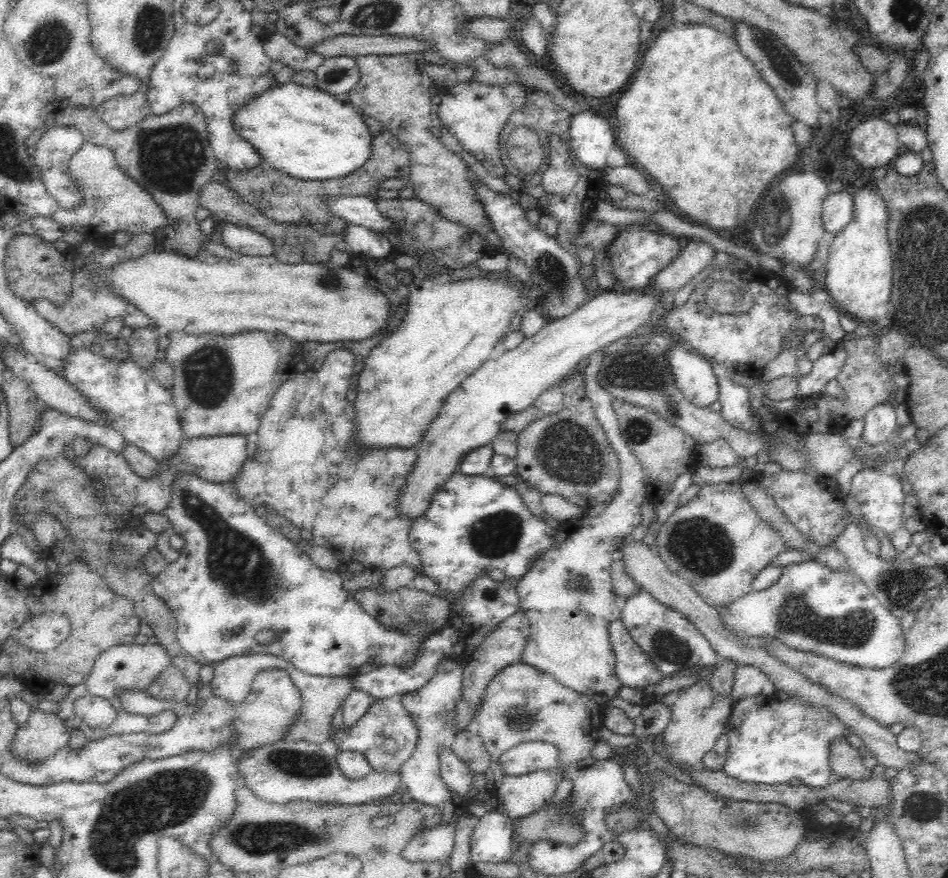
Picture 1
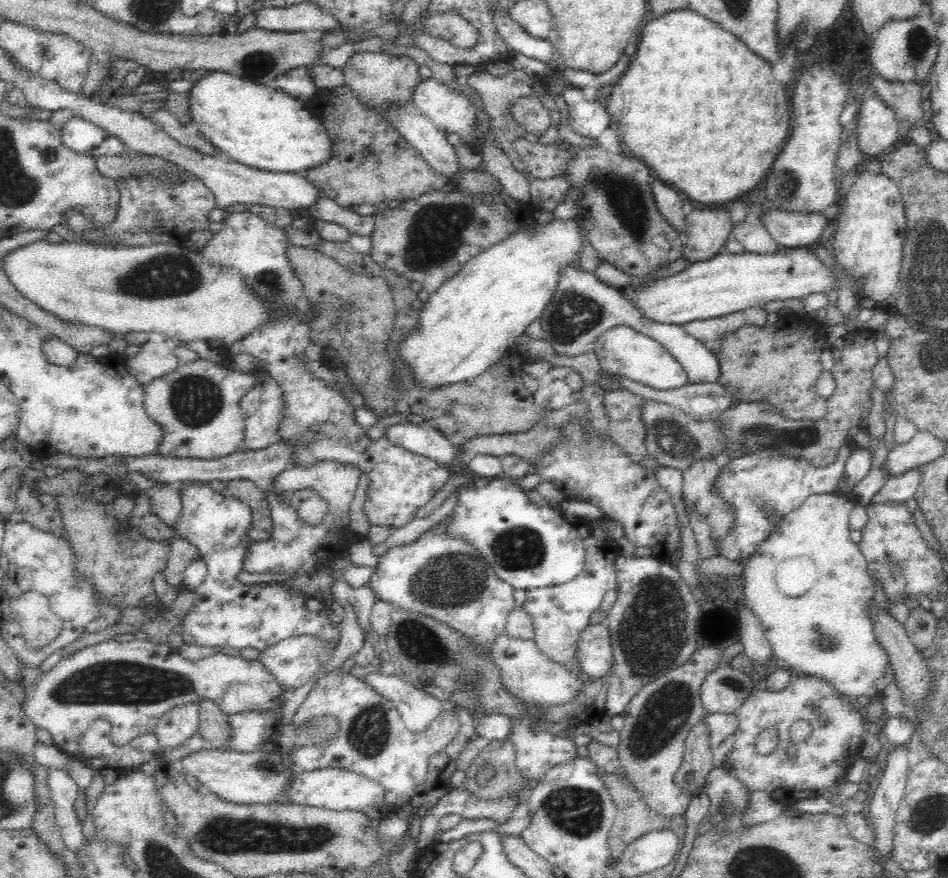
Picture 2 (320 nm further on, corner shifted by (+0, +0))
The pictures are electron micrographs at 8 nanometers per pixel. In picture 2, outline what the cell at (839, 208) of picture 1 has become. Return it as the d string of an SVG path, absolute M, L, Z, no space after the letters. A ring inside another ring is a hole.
M770 208L770 210L760 216L762 225L770 236L780 245L781 248L808 247L808 244L816 242L816 238L822 234L826 219L821 213L800 213L796 211L784 211L782 209Z

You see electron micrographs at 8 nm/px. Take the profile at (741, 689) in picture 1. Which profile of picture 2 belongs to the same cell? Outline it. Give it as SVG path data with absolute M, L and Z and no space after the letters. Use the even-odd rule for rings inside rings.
M730 666L709 672L700 686L702 708L710 714L736 713L754 692L750 675Z

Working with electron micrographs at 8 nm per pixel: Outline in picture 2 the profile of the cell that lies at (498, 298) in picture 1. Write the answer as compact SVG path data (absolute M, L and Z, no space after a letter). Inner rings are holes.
M554 218L543 224L530 224L473 256L458 274L443 282L419 310L419 332L409 334L400 344L400 356L408 362L417 383L422 388L436 388L474 379L498 360L506 359L508 351L514 349L514 340L525 334L525 328L541 318L544 309L551 303L561 272L566 267L578 266L582 225L584 223L580 219Z

